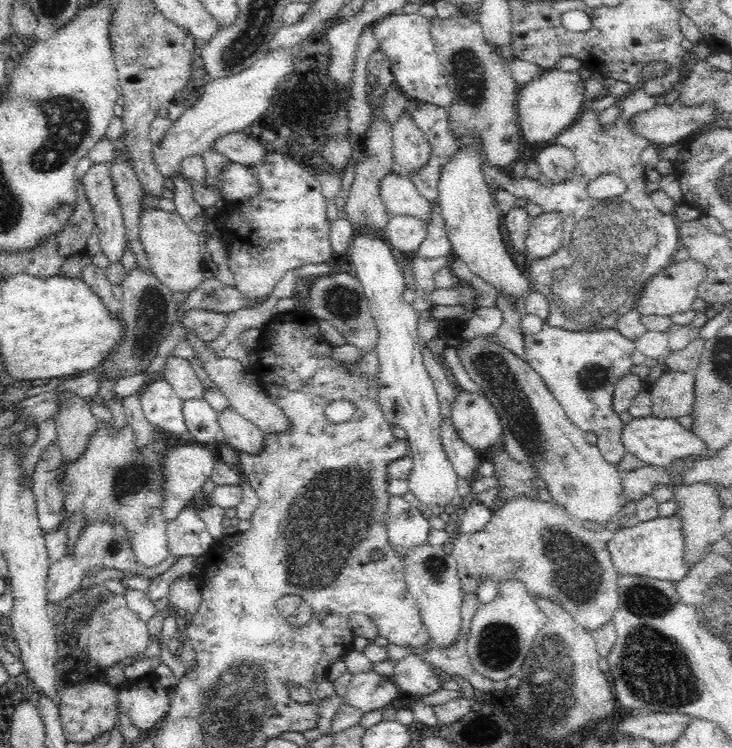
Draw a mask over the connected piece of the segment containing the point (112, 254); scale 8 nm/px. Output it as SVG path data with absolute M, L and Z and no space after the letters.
M93 163L80 182L85 187L85 196L92 205L95 228L99 232L100 252L107 256L110 262L116 262L124 254L126 231L110 167Z

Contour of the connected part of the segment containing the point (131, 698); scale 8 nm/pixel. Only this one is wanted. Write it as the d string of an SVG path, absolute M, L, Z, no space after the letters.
M130 682L118 691L118 702L138 730L148 731L160 718L166 718L171 695L156 682Z

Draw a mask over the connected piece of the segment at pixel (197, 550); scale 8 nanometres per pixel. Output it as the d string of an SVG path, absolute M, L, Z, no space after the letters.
M199 499L182 508L180 516L176 516L174 522L167 524L167 540L170 554L174 557L184 558L190 555L205 555L214 544L206 524L198 517L200 510Z

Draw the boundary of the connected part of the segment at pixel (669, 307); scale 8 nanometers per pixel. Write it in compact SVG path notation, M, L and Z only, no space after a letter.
M686 259L679 263L670 262L660 272L657 272L645 284L644 292L637 298L634 307L641 315L672 316L673 314L686 312L698 296L697 288L706 276L706 267L700 262Z

